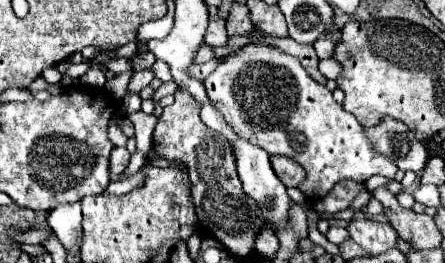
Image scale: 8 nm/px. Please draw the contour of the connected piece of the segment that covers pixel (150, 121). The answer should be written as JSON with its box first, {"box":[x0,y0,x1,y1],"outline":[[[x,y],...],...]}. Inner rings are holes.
{"box":[126,111,158,153],"outline":[[[138,111],[138,113],[132,113],[132,115],[126,115],[134,127],[136,127],[136,148],[144,153],[148,153],[152,149],[152,131],[158,123],[156,115],[148,115],[144,111]]]}

